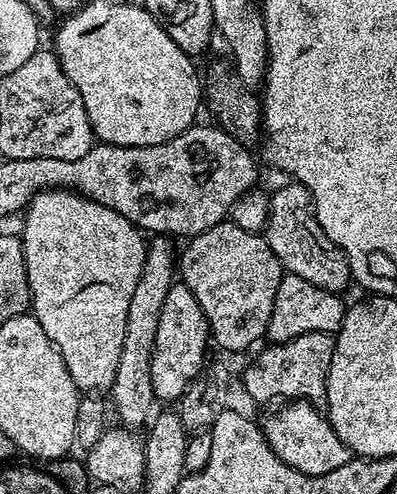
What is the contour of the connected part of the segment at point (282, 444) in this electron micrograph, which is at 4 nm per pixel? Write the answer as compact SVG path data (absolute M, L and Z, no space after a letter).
M293 400L279 405L277 412L269 414L262 420L264 437L274 450L274 454L286 462L294 470L307 476L330 474L330 470L338 470L338 466L346 466L354 459L354 453L334 434L334 426L330 426L327 415L313 404L305 400Z

